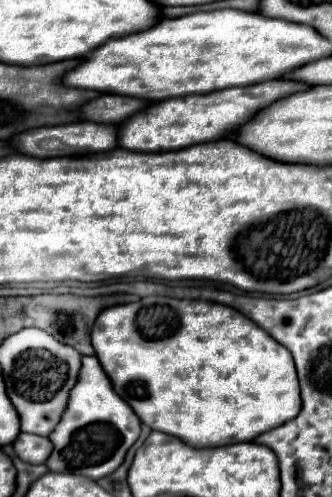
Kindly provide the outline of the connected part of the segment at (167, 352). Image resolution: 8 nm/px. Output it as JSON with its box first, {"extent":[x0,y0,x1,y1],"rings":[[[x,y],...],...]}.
{"extent":[92,297,302,447],"rings":[[[146,297],[146,299],[136,301],[136,303],[114,305],[114,307],[104,309],[98,315],[98,319],[96,319],[94,327],[92,327],[92,345],[94,345],[96,357],[100,359],[102,369],[112,379],[114,391],[124,401],[128,401],[128,405],[134,409],[134,413],[140,417],[140,421],[150,425],[152,429],[158,429],[158,431],[164,431],[164,433],[172,433],[172,435],[184,439],[186,443],[190,443],[194,447],[216,447],[216,445],[230,445],[230,443],[240,443],[240,441],[252,441],[260,433],[294,419],[294,415],[298,415],[300,405],[302,405],[298,377],[296,377],[296,367],[294,367],[290,351],[286,347],[282,347],[276,339],[272,339],[254,321],[250,321],[248,317],[238,313],[236,309],[220,305],[220,303],[202,301],[202,299],[188,301],[188,299],[172,299],[172,297]]]}

